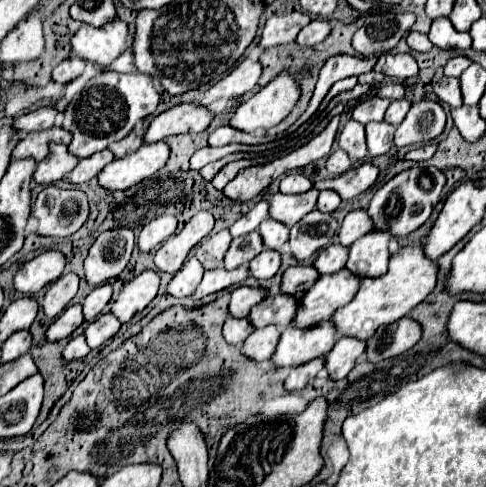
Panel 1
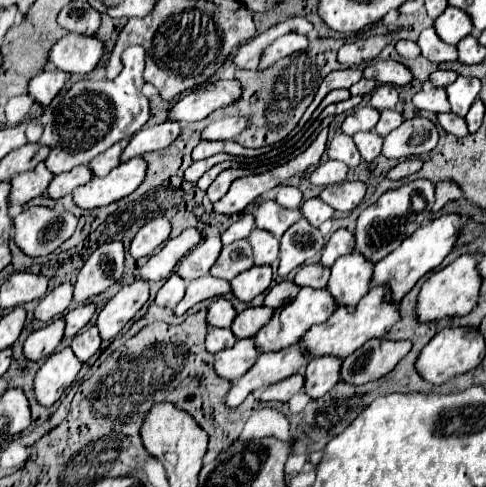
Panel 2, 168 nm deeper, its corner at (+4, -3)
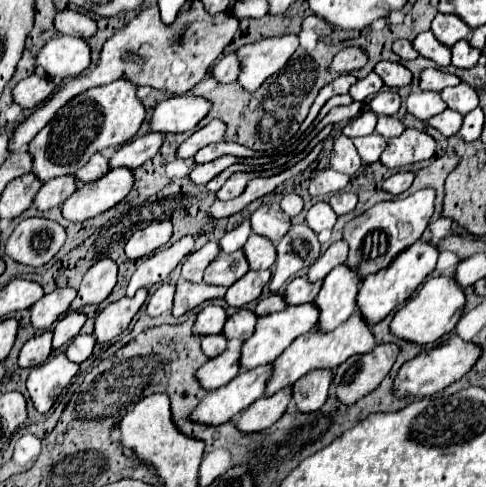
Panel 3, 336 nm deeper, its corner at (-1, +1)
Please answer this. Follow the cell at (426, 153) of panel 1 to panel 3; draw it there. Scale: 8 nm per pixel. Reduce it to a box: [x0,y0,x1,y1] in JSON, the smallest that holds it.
[382,172,414,196]

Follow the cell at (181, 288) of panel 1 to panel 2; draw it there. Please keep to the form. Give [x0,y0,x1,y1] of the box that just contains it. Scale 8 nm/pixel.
[155,274,187,308]

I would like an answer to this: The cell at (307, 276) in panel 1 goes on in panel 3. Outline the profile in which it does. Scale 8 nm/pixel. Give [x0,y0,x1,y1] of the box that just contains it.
[254,294,286,316]

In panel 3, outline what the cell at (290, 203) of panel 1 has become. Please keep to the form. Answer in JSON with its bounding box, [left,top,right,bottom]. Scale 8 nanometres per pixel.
[250,202,290,244]

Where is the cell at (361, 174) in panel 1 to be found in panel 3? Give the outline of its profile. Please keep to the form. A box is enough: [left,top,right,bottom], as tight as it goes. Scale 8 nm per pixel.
[328,192,358,216]

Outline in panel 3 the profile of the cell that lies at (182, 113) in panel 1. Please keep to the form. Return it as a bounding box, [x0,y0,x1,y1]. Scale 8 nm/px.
[110,134,164,170]

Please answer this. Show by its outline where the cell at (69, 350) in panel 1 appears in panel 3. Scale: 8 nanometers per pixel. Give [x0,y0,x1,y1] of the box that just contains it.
[26,352,78,414]

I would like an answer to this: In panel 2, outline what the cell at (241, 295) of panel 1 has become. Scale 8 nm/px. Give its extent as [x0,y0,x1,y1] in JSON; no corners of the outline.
[207,298,237,328]

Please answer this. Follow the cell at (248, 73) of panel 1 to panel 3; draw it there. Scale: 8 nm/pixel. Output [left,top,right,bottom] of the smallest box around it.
[150,94,212,134]

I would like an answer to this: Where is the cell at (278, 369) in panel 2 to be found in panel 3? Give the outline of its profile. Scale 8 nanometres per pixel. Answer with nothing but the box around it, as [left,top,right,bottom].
[190,364,270,426]

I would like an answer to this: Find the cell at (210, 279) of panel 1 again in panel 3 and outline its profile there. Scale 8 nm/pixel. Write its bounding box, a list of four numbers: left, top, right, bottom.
[172,280,226,318]

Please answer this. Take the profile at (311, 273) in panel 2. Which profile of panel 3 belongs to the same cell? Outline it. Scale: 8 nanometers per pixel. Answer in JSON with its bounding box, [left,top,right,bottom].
[284,278,322,306]

